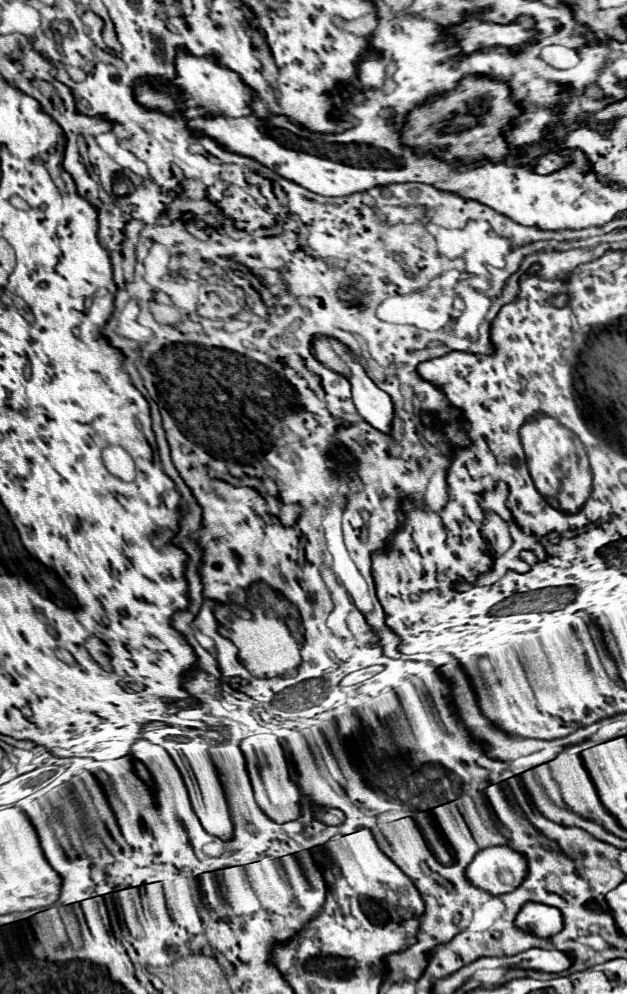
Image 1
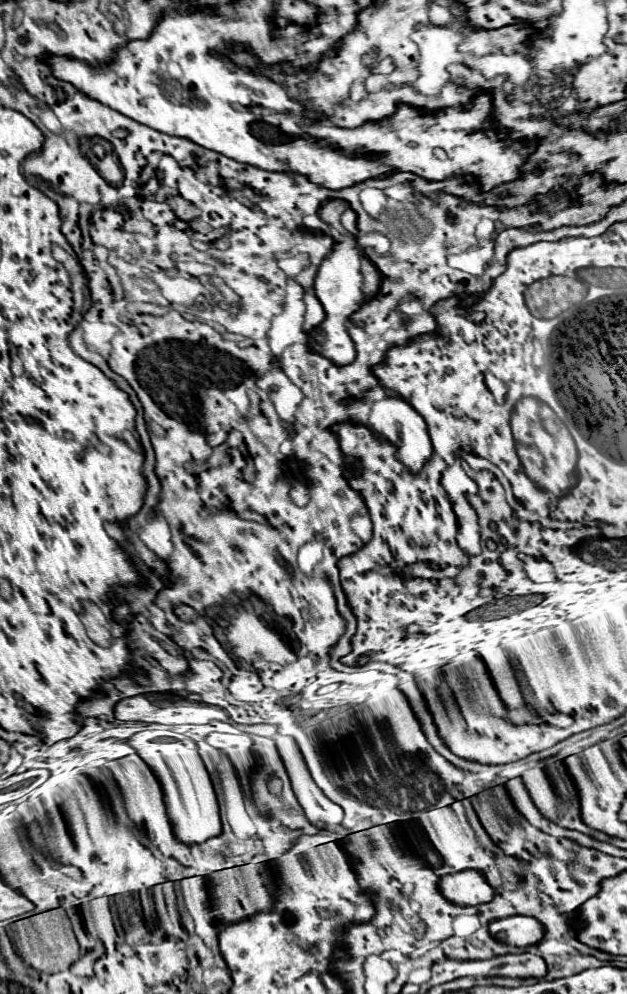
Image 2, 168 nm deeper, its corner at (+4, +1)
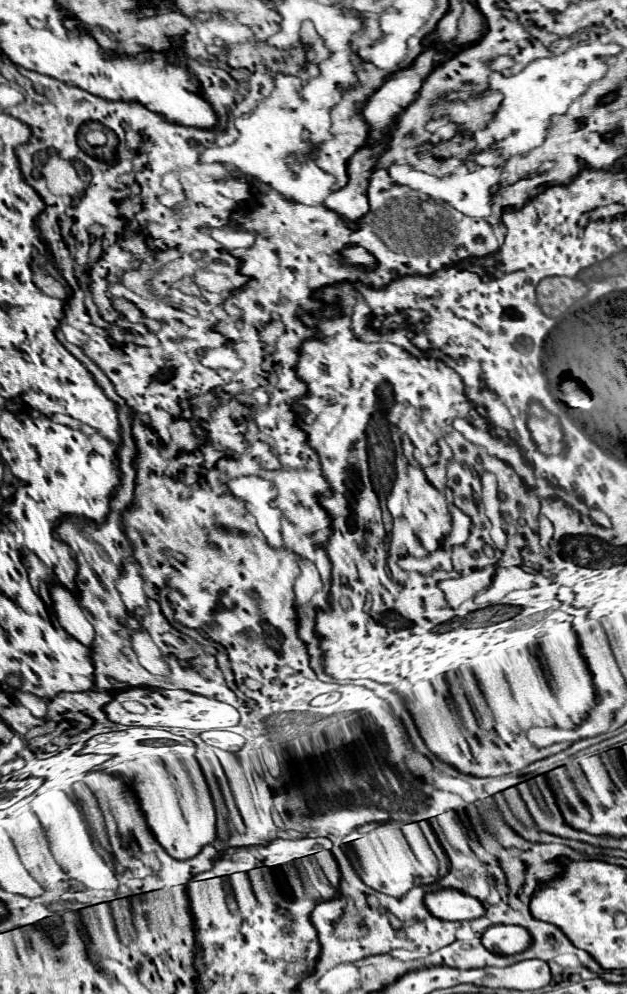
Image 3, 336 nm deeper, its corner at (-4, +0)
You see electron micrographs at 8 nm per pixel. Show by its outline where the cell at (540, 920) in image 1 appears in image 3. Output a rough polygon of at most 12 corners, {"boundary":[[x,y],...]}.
{"boundary":[[497,924],[481,942],[493,954],[517,954],[533,944],[527,928]]}

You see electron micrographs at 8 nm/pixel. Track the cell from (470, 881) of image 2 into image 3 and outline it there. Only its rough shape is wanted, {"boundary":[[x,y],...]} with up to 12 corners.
{"boundary":[[455,888],[425,896],[443,920],[473,920],[485,904]]}

